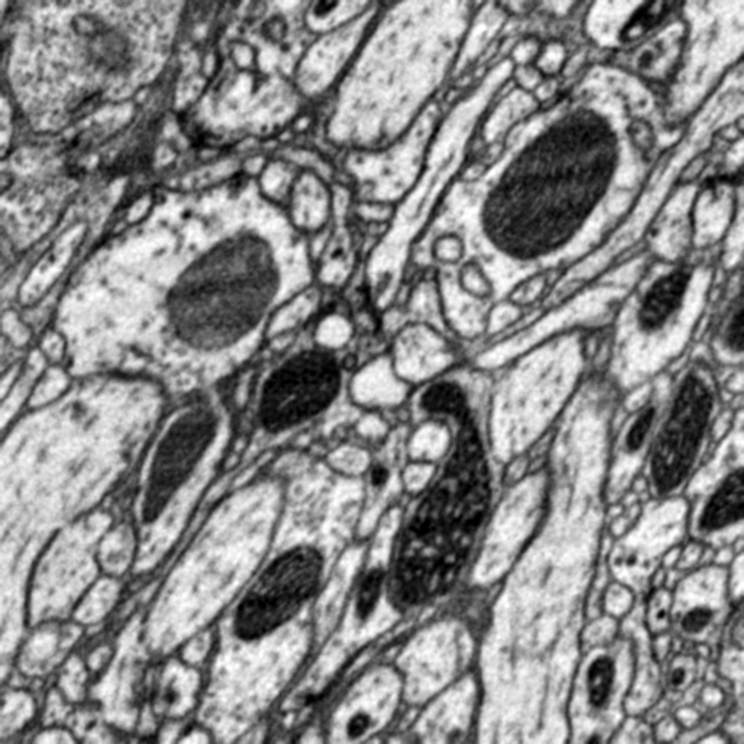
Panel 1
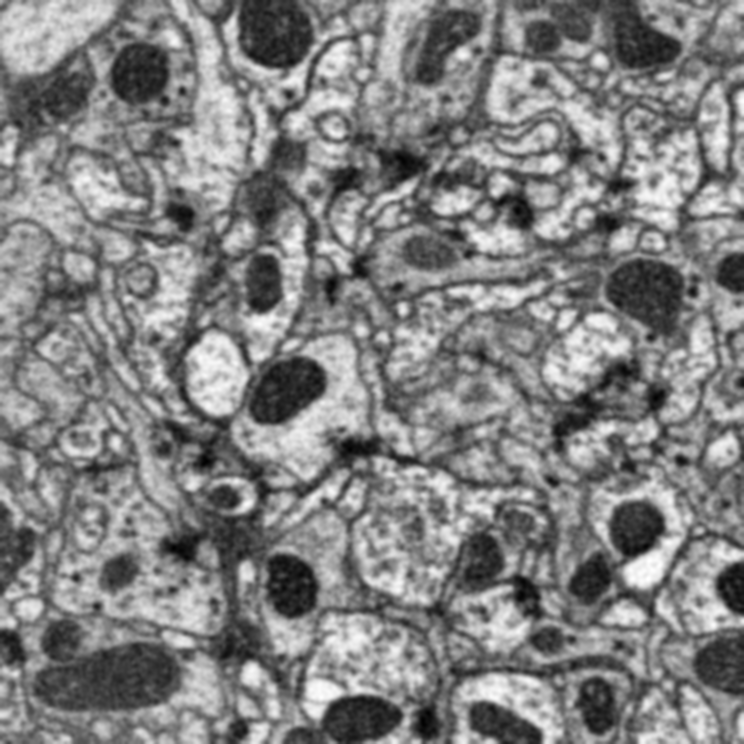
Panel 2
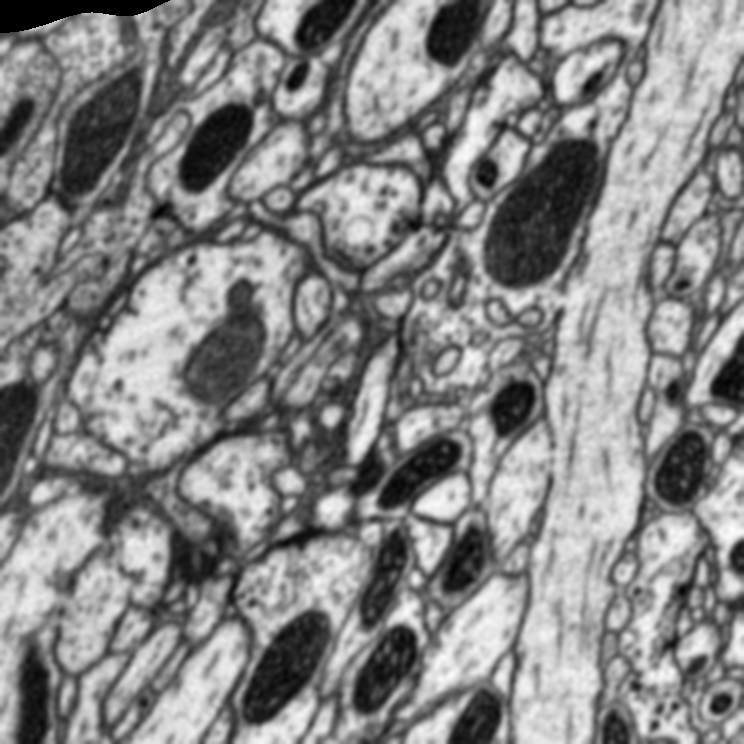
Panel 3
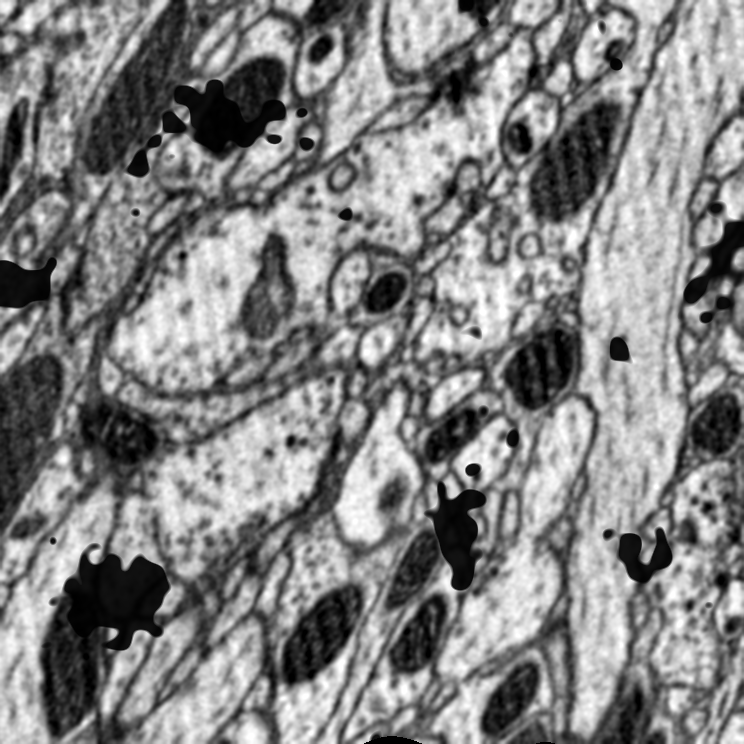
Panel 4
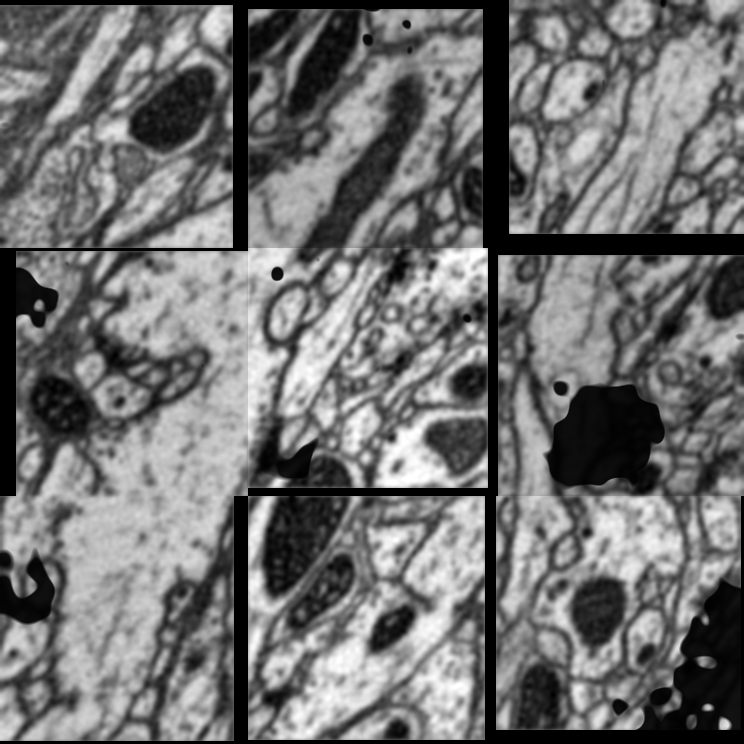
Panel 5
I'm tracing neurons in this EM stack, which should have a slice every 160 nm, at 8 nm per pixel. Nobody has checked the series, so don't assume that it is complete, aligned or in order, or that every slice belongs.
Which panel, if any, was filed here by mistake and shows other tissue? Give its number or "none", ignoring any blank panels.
2

